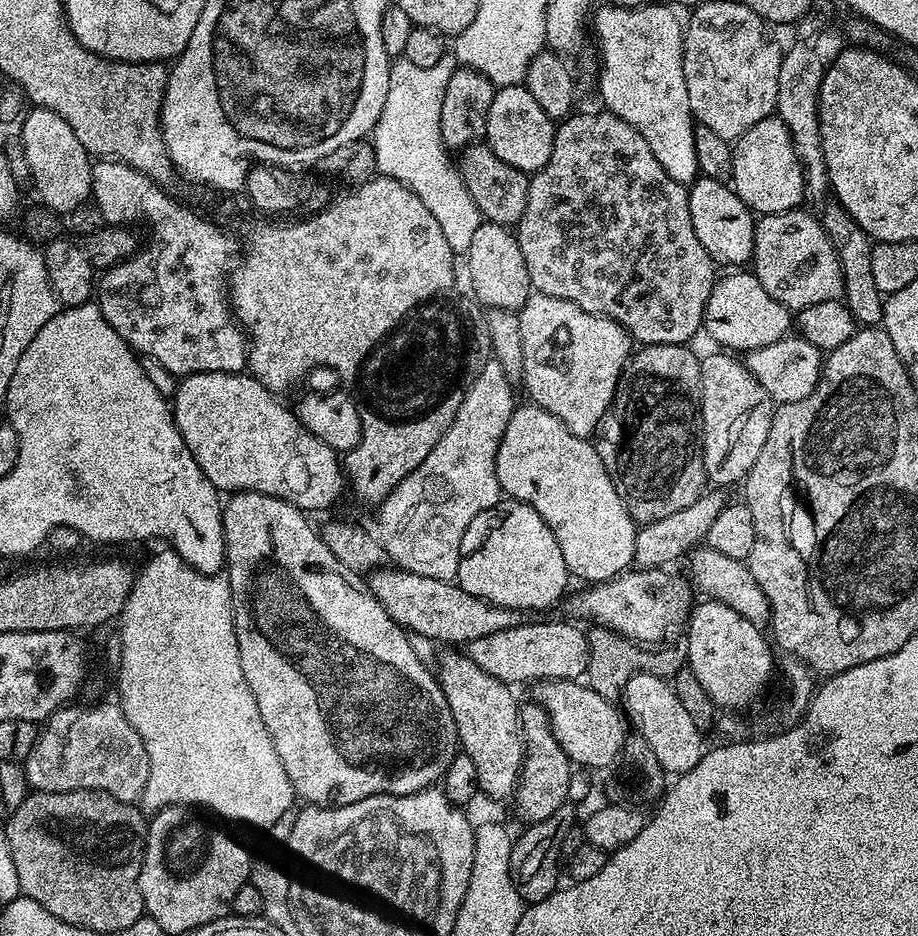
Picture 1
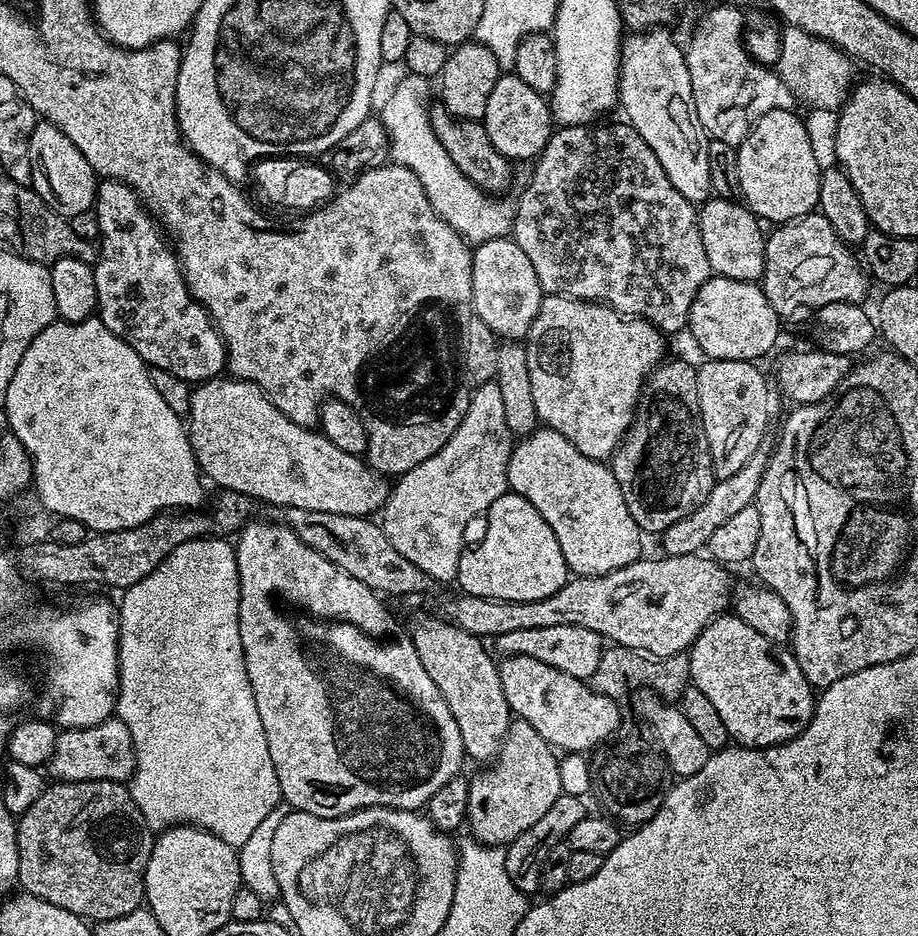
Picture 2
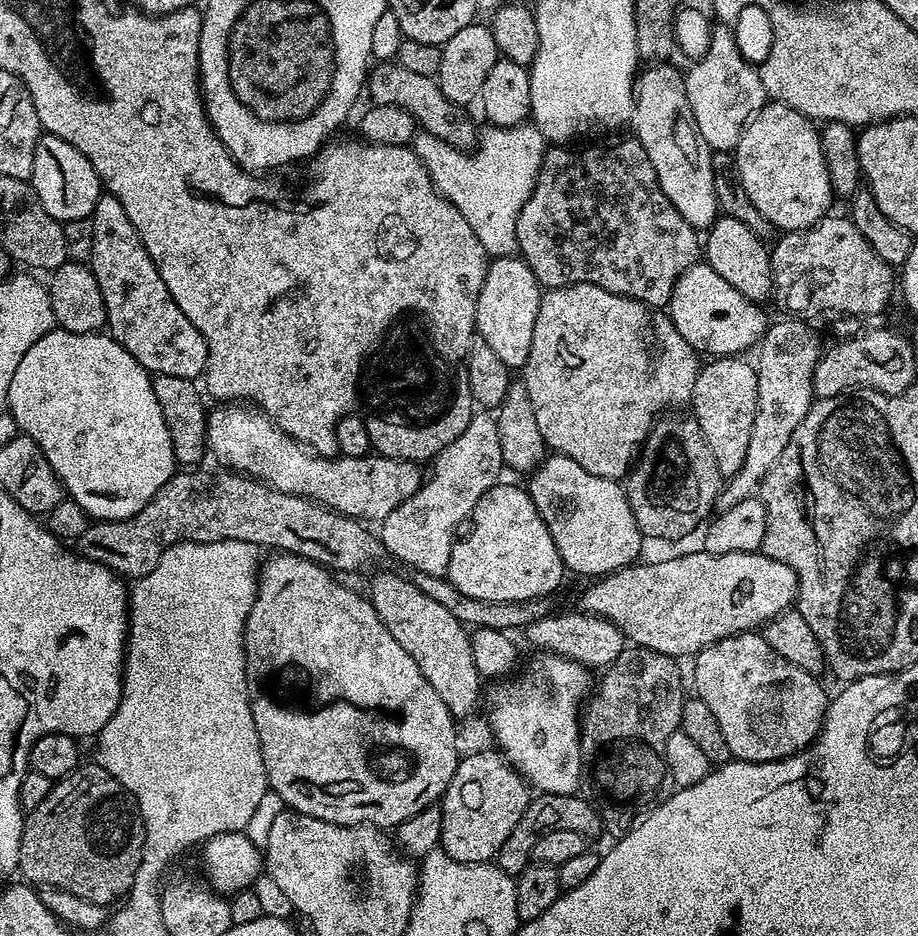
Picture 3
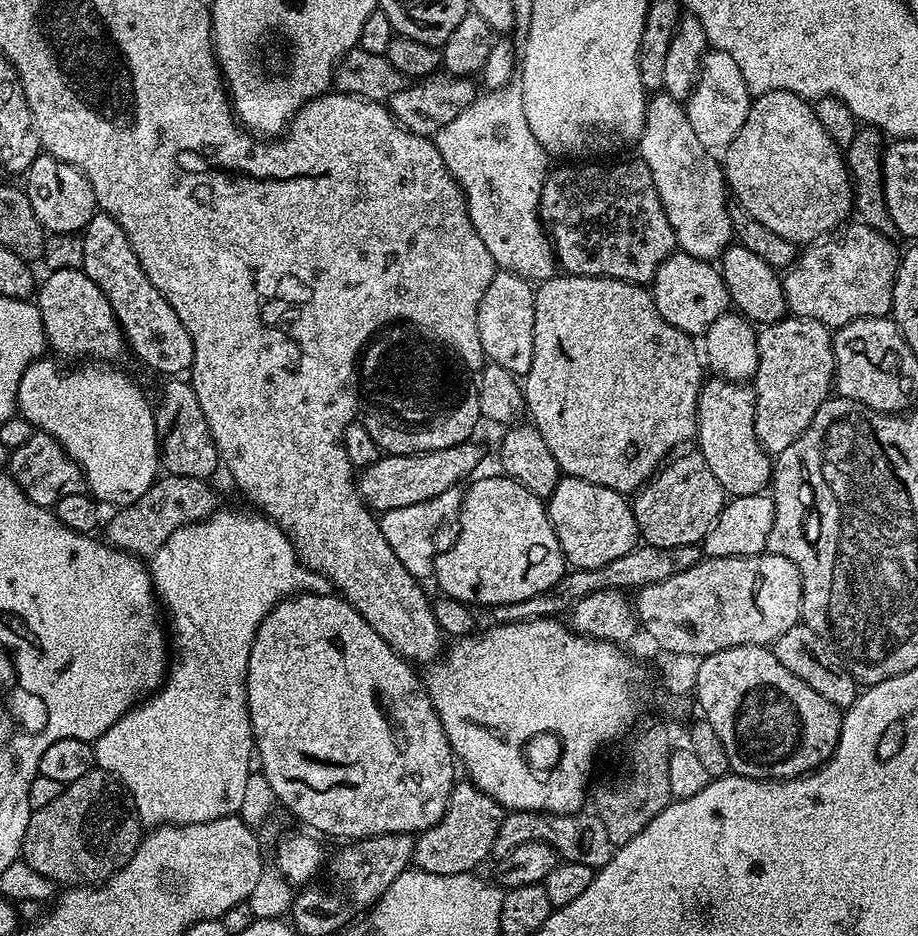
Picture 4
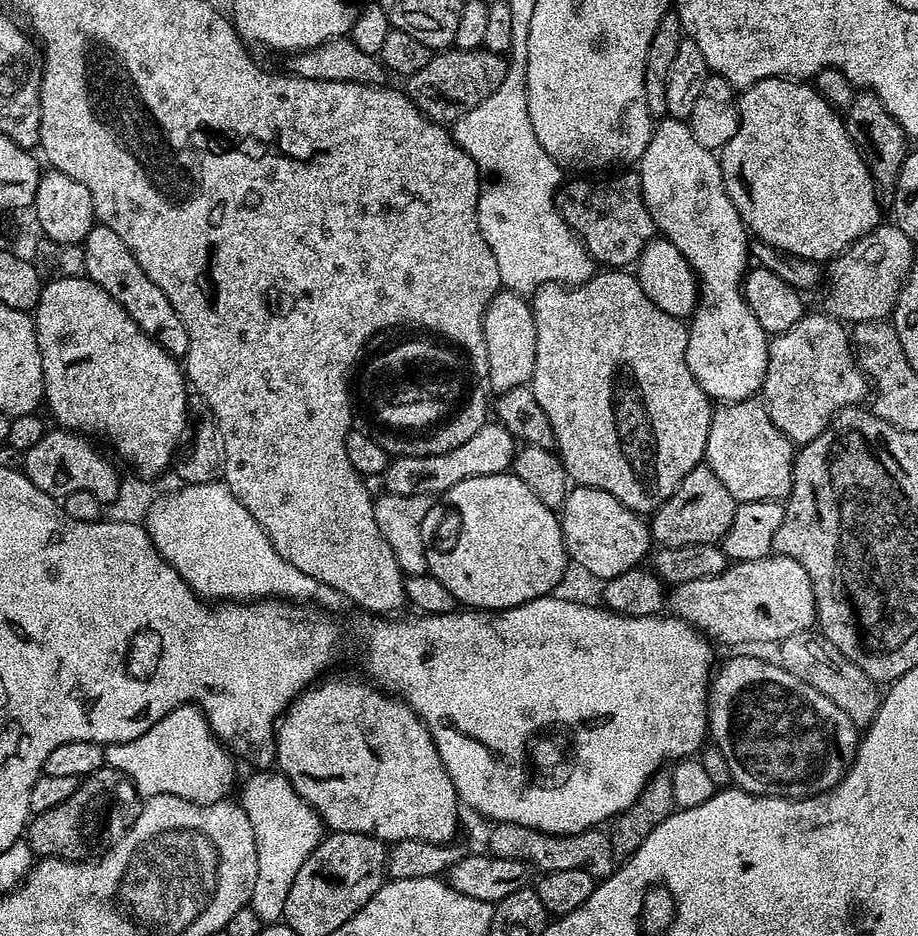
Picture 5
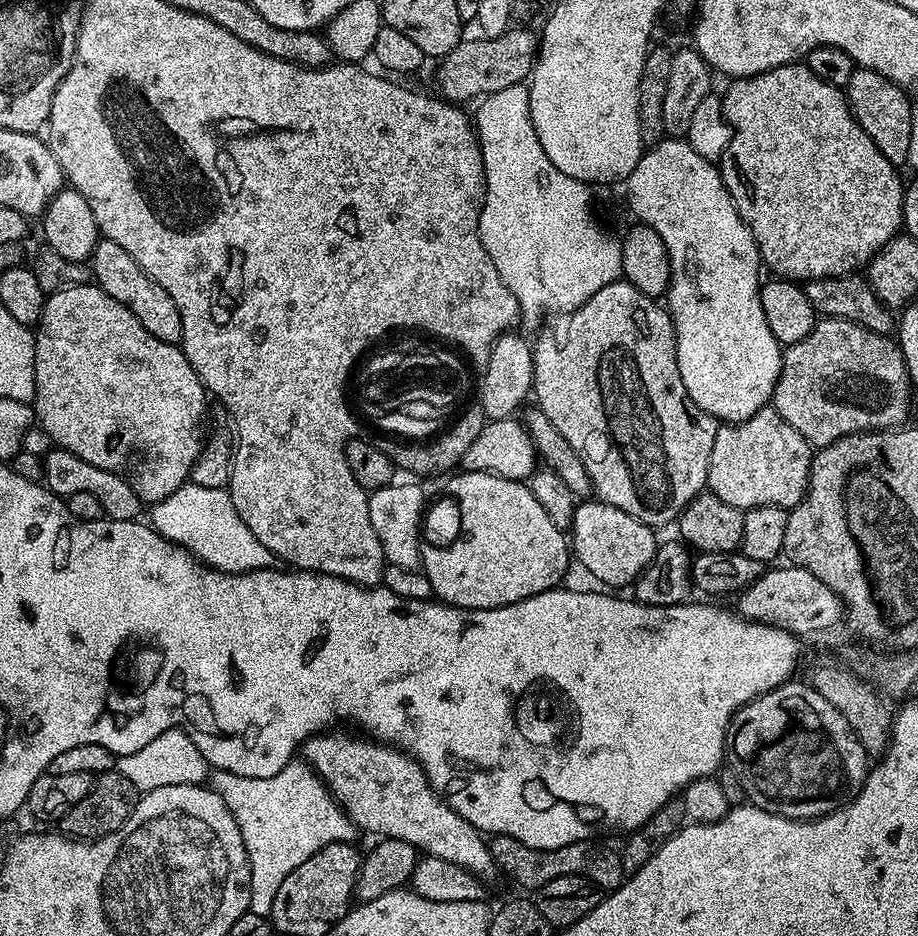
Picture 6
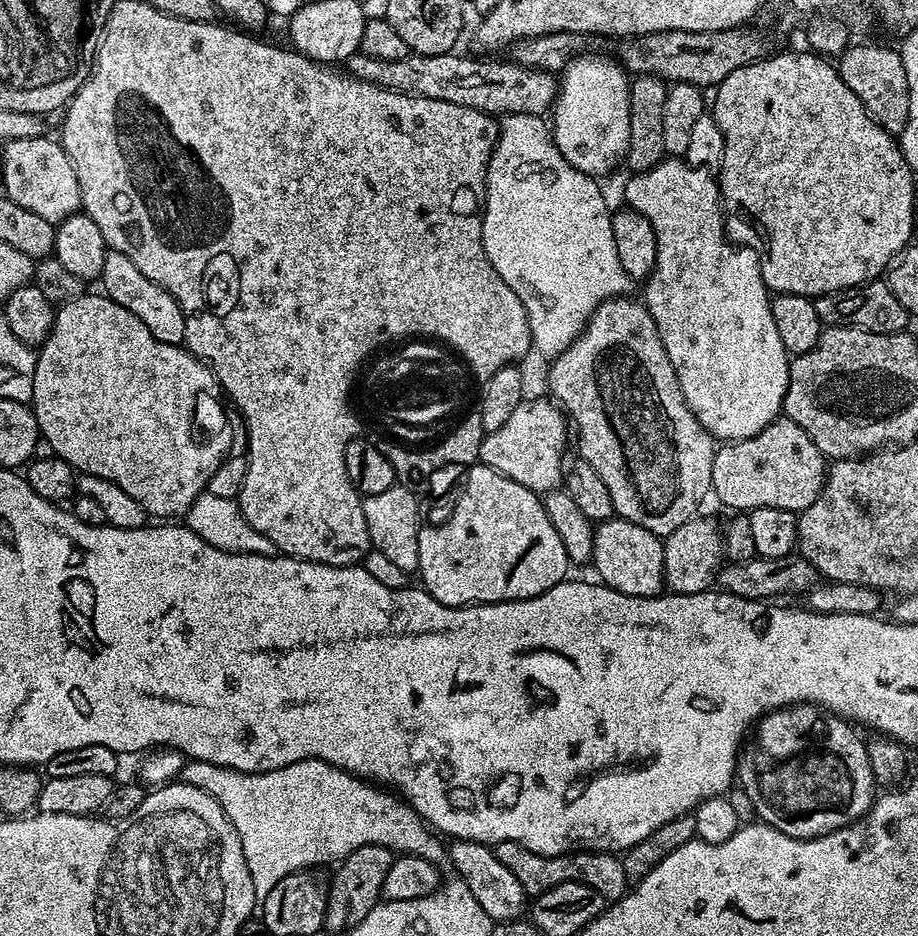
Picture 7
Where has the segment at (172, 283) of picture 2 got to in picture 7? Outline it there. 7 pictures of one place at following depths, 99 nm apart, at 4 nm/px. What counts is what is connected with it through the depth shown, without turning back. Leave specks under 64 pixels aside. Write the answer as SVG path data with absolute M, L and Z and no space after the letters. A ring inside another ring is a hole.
M109 250L106 254L106 262L102 266L99 283L104 284L103 295L118 302L118 306L130 310L130 314L134 314L134 318L138 318L138 322L142 322L142 326L146 326L146 330L150 330L150 334L158 338L158 342L184 344L186 318L178 302L166 290L162 290L158 282L150 282L150 278L146 278L146 274L142 274L142 270L138 270L138 266L134 266L134 262L126 258L126 254Z

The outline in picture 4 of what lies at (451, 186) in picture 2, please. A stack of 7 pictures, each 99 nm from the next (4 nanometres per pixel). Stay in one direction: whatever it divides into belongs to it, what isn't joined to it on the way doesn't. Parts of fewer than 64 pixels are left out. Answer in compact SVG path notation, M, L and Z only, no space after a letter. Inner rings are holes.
M513 82L477 95L474 103L453 121L435 129L434 143L464 189L474 230L486 242L486 250L490 250L496 265L532 282L557 275L552 241L538 215L550 157L538 138L534 138L530 122L526 122L523 83Z

